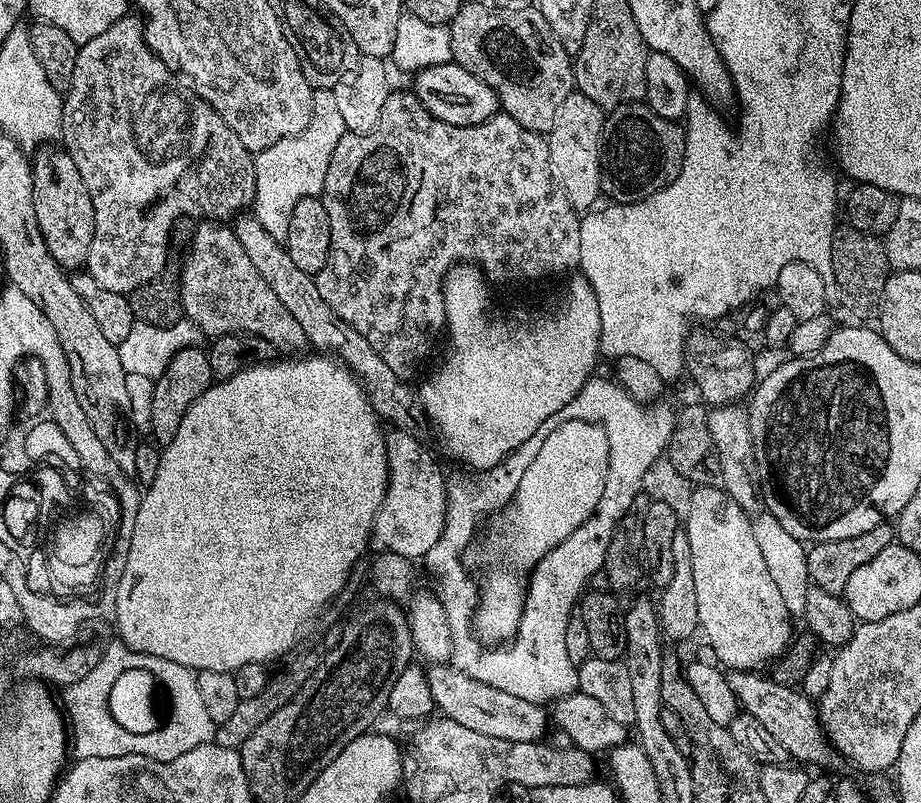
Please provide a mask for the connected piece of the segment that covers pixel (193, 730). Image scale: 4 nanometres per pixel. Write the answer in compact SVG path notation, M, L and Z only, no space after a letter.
M116 646L113 652L111 649L110 656L113 656L112 664L105 663L102 668L103 675L107 677L106 688L104 688L106 692L112 686L113 678L122 676L120 672L133 672L137 666L146 664L148 673L158 685L159 691L162 694L164 691L164 701L155 702L152 706L152 728L144 730L142 734L146 736L146 740L130 738L124 732L120 732L116 724L110 720L108 712L104 712L104 706L106 706L104 700L98 700L98 706L94 702L94 706L90 708L100 710L102 724L98 724L98 730L86 732L86 746L77 746L74 749L77 757L118 758L122 754L142 754L146 758L155 760L173 760L186 754L186 750L194 750L194 746L213 743L217 725L210 718L210 714L206 714L206 705L203 704L202 697L198 695L198 682L193 669L178 666L178 662L170 662L166 658L147 657L144 652L131 652L123 646Z

